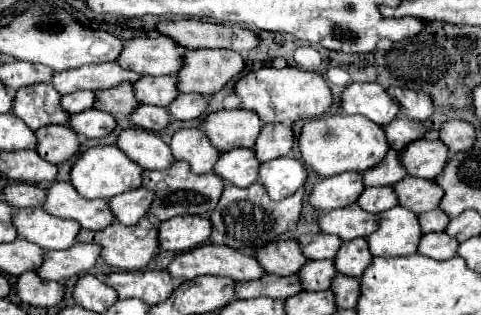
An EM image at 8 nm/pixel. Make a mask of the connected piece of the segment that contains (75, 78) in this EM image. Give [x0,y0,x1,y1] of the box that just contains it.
[51,62,141,94]

